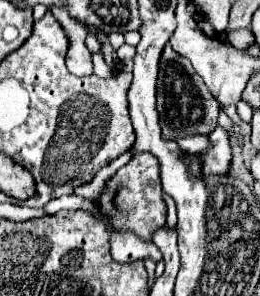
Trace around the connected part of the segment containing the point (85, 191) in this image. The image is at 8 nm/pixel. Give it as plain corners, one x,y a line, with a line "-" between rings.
125,151
123,155
119,155
115,161
111,161
107,167
103,167
95,177
93,177
93,181
91,183
87,183
87,185
81,185
79,189
75,189
75,193
79,195
79,197
85,197
85,199
89,199
89,201
99,201
99,197
103,195
103,191
105,191
105,185
107,185
107,181
123,167
123,165
127,165
129,161
131,161
131,157
133,157
133,151

